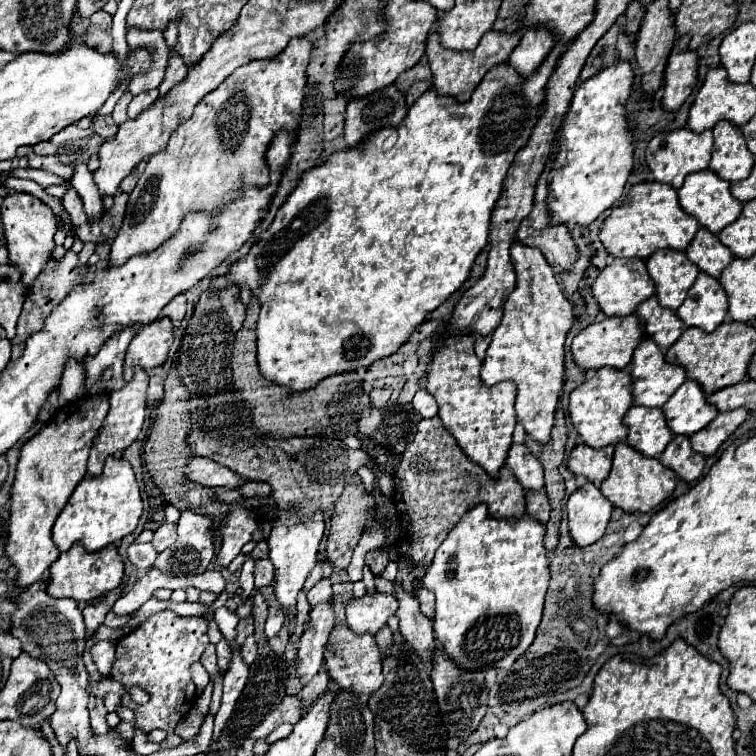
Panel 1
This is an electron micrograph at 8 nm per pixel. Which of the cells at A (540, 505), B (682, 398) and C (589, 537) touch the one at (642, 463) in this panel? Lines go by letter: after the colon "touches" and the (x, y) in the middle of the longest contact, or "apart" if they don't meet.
A: apart
B: apart
C: touches (605, 497)

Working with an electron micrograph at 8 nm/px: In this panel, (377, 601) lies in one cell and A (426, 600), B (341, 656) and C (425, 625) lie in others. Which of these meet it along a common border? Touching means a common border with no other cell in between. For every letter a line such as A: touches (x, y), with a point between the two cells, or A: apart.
A: apart
B: touches (355, 631)
C: touches (397, 603)

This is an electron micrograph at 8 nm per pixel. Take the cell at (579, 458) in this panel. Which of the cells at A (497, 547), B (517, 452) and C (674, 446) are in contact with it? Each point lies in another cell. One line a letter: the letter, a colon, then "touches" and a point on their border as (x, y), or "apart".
A: apart
B: apart
C: apart

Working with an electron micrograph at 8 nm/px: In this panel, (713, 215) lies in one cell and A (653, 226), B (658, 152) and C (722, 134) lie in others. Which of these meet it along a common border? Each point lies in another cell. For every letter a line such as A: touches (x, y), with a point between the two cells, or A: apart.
A: touches (684, 210)
B: touches (689, 175)
C: touches (718, 175)

